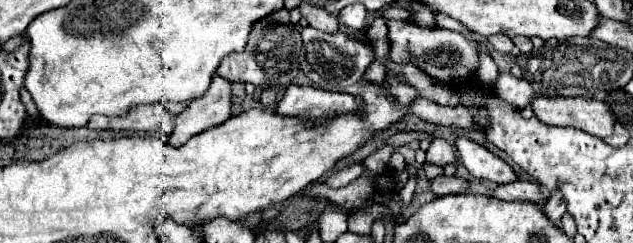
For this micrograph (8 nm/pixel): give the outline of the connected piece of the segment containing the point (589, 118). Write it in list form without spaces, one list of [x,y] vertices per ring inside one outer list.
[[[535,96],[531,98],[531,108],[535,116],[549,126],[571,126],[599,138],[609,136],[616,122],[609,106],[595,98]]]

